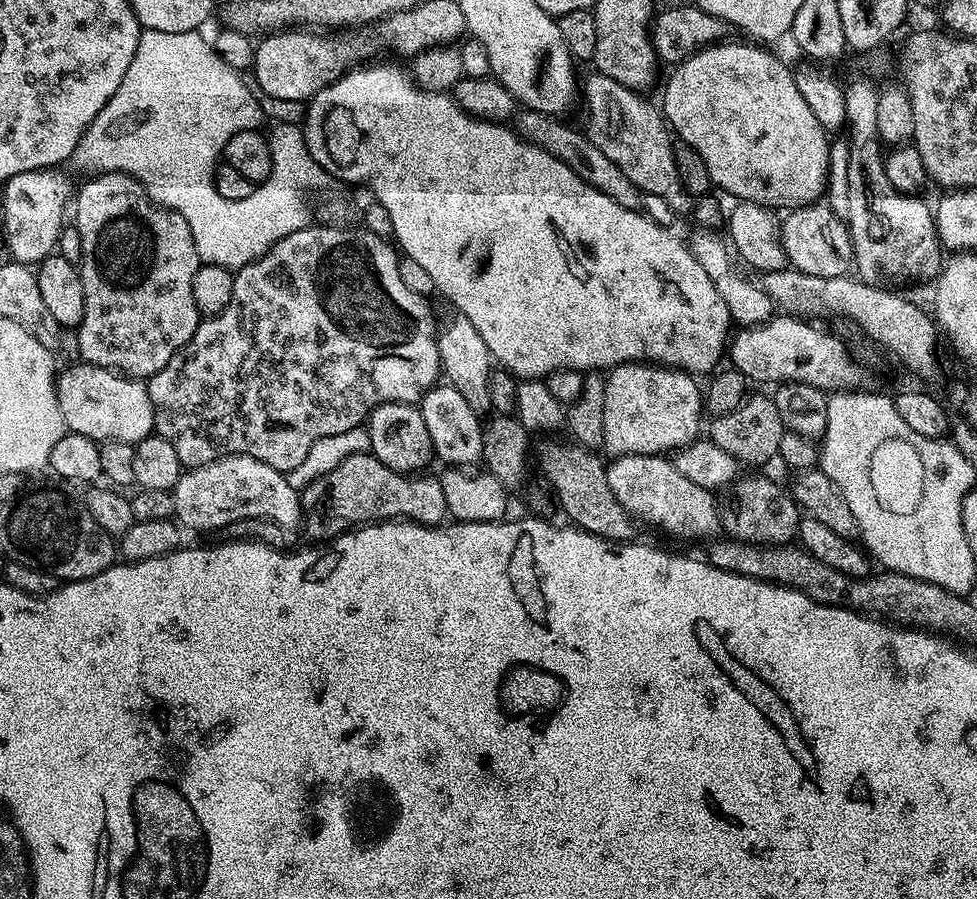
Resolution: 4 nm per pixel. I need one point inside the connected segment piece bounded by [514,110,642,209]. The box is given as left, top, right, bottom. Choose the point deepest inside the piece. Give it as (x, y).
(570, 145)

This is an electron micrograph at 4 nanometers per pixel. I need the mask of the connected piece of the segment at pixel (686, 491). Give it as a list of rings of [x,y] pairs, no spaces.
[[[667,455],[615,457],[607,465],[606,482],[614,490],[614,498],[637,521],[648,524],[660,524],[664,532],[677,532],[680,536],[717,535],[720,528],[720,512],[716,509],[716,500],[711,491],[690,482],[686,475],[676,469],[675,463]]]

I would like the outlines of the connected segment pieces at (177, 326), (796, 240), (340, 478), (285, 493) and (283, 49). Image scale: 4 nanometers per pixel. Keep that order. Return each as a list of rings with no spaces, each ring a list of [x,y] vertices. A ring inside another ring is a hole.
[[[102,172],[79,185],[74,196],[74,225],[82,240],[82,256],[78,263],[82,278],[82,294],[86,294],[86,314],[75,329],[79,359],[99,368],[111,368],[121,376],[141,382],[158,374],[172,355],[194,334],[202,319],[194,306],[194,274],[202,263],[194,234],[186,226],[182,214],[149,202],[143,184],[124,172]]]
[[[824,202],[791,209],[783,217],[780,226],[780,244],[788,256],[789,265],[802,274],[814,274],[818,278],[838,278],[849,275],[854,264],[851,234],[846,220],[834,214],[834,210]]]
[[[371,451],[359,452],[334,466],[328,476],[323,477],[324,497],[316,508],[316,517],[312,524],[316,532],[321,536],[321,541],[331,542],[343,532],[351,532],[353,528],[361,528],[364,524],[378,524],[382,520],[415,520],[418,524],[424,524],[427,528],[437,527],[449,519],[446,506],[446,494],[442,494],[442,486],[439,479],[433,476],[420,476],[424,474],[409,474],[407,472],[395,472],[390,470],[379,458],[372,455]]]
[[[242,454],[219,456],[209,464],[181,471],[180,481],[176,483],[171,494],[174,498],[175,519],[185,529],[193,528],[196,532],[212,532],[215,528],[224,530],[229,524],[239,520],[270,520],[277,528],[287,530],[300,520],[301,493],[294,486],[290,486],[287,475],[274,466],[266,466],[266,462]]]
[[[315,31],[273,32],[265,35],[255,45],[256,53],[250,72],[251,75],[256,75],[255,87],[261,93],[264,91],[272,100],[307,102],[317,96],[327,84],[333,84],[357,62],[363,61],[360,60],[363,56],[368,56],[372,52],[372,40],[368,36],[342,36],[346,34],[315,36],[312,32]]]

